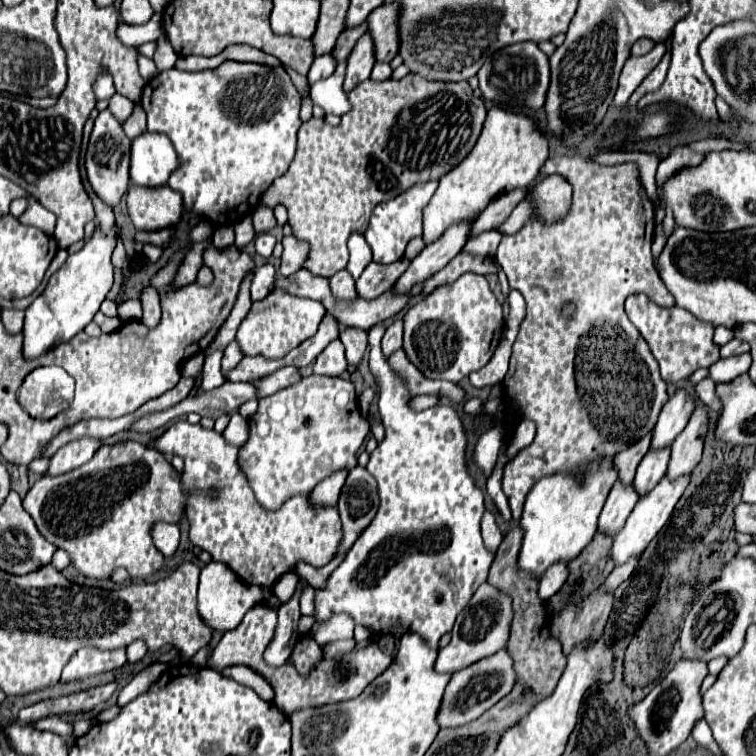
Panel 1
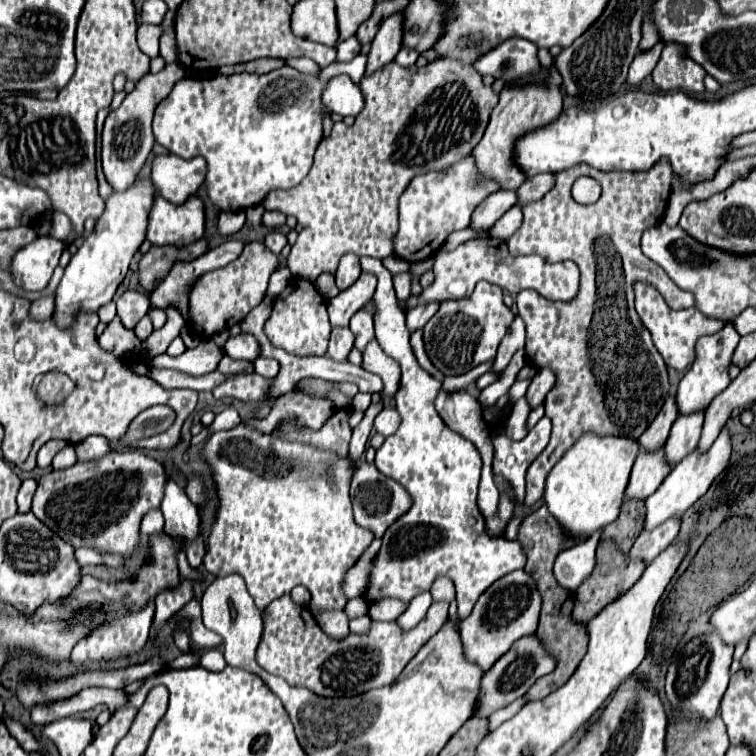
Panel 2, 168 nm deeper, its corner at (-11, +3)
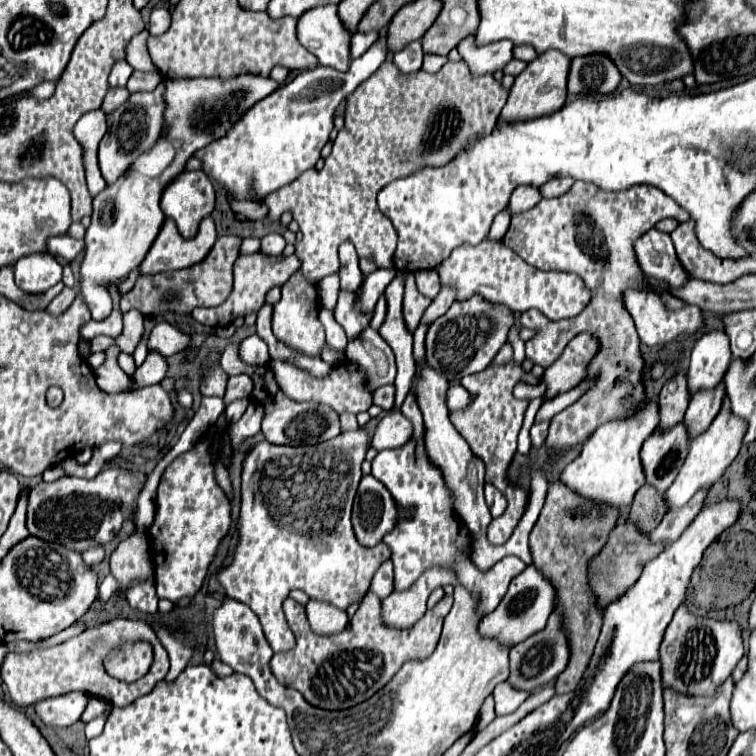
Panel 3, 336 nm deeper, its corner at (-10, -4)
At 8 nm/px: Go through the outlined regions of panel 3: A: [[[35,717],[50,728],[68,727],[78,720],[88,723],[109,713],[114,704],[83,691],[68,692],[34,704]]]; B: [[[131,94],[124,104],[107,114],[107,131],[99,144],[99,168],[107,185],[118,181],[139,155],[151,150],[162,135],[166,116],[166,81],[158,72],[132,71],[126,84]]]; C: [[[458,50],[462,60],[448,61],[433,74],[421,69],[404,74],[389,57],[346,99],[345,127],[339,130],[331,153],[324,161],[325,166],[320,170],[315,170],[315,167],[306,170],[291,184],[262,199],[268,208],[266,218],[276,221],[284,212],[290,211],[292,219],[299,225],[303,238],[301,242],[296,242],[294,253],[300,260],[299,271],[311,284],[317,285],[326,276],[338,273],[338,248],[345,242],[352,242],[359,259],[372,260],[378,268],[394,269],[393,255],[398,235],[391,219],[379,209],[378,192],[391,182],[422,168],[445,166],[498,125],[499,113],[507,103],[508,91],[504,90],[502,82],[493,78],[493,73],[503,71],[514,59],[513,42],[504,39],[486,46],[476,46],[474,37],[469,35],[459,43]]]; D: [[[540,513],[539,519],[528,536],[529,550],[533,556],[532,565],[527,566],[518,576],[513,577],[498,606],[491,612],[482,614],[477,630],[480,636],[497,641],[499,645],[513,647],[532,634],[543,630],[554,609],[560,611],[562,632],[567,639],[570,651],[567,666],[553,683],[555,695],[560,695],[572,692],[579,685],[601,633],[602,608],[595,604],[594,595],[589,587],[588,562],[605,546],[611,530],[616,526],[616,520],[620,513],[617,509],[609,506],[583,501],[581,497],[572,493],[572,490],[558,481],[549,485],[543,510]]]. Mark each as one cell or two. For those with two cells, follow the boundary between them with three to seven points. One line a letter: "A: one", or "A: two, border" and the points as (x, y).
A: two, border (90, 695), (80, 715), (80, 719)
B: two, border (163, 80), (153, 89), (137, 91), (131, 94)
C: two, border (462, 60), (468, 65), (469, 70), (473, 74), (488, 73), (492, 75)
D: two, border (532, 565), (546, 577), (554, 589), (554, 608)

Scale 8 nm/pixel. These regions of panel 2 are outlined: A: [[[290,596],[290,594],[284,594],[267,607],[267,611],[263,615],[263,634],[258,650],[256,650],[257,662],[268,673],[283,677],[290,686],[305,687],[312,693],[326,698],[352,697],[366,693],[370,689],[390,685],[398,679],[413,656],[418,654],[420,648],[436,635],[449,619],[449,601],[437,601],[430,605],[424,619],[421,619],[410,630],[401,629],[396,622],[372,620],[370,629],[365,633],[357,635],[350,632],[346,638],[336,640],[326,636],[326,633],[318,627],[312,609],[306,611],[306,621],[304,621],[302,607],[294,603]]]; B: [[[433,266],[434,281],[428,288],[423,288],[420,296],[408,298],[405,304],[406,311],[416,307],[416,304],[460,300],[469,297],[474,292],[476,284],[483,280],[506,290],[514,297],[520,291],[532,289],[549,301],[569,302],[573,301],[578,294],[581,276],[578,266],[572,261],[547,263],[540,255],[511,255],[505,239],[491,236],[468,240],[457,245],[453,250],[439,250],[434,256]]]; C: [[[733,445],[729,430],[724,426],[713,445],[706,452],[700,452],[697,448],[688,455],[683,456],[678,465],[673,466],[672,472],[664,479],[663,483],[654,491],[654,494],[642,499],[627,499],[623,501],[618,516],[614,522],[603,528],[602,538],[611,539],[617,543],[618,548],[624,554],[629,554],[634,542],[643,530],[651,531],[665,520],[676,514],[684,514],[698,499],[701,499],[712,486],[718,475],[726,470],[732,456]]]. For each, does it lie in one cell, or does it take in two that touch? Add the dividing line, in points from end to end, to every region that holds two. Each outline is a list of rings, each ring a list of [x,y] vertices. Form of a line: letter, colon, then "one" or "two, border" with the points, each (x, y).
A: one
B: one
C: two, border (645, 500), (644, 515), (644, 529)

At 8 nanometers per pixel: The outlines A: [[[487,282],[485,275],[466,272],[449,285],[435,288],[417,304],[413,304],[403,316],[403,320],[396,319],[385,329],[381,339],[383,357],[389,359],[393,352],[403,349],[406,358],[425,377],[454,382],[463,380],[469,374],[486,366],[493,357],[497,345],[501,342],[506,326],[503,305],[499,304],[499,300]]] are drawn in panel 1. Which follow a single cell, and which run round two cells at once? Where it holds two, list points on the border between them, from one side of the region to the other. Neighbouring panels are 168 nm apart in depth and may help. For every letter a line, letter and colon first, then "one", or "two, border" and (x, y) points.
A: two, border (402, 320), (403, 334), (402, 348)

